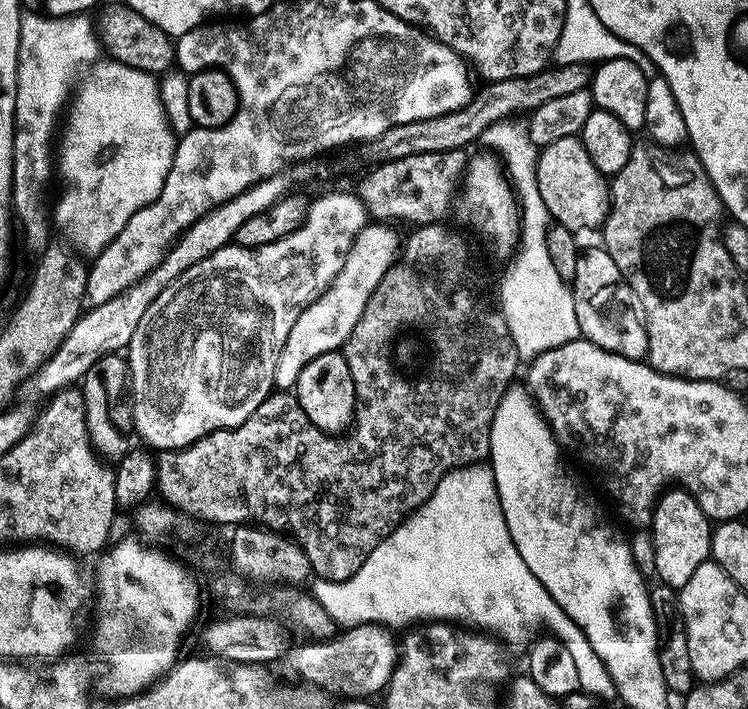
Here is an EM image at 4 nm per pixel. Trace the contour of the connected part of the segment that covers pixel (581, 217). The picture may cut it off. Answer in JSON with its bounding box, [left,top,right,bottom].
[536,136,610,233]

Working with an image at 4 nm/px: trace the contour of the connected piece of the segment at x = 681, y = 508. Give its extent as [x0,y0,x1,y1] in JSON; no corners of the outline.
[650,486,713,590]

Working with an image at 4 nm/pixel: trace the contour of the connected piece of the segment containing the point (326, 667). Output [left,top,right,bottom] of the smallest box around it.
[290,624,398,693]

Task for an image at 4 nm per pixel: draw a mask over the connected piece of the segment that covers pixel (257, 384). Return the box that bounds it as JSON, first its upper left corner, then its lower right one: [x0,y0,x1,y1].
[126,192,370,450]

